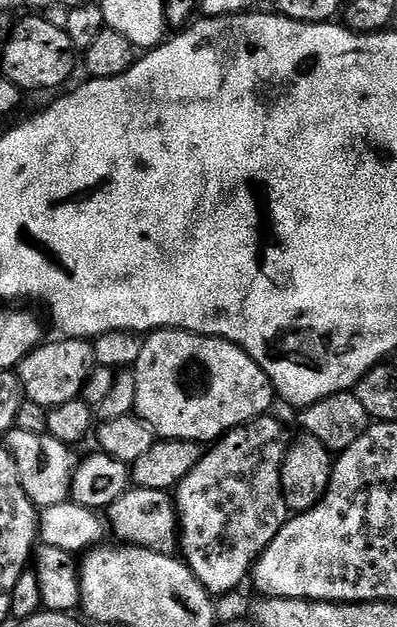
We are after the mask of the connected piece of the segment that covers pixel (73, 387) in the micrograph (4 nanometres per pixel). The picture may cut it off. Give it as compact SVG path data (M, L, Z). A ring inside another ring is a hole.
M63 336L57 339L57 342L45 341L37 346L21 360L18 367L20 387L24 390L25 399L44 407L47 411L80 398L84 392L84 381L94 369L91 341Z

